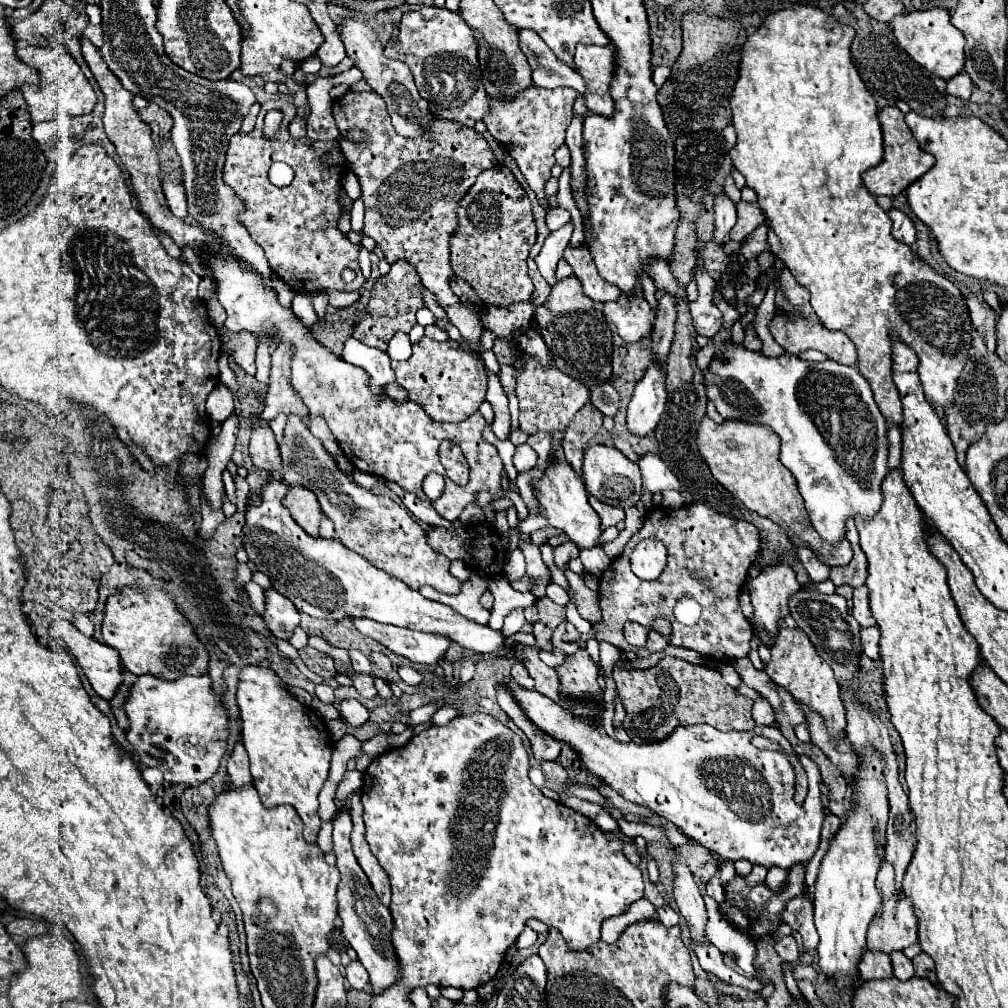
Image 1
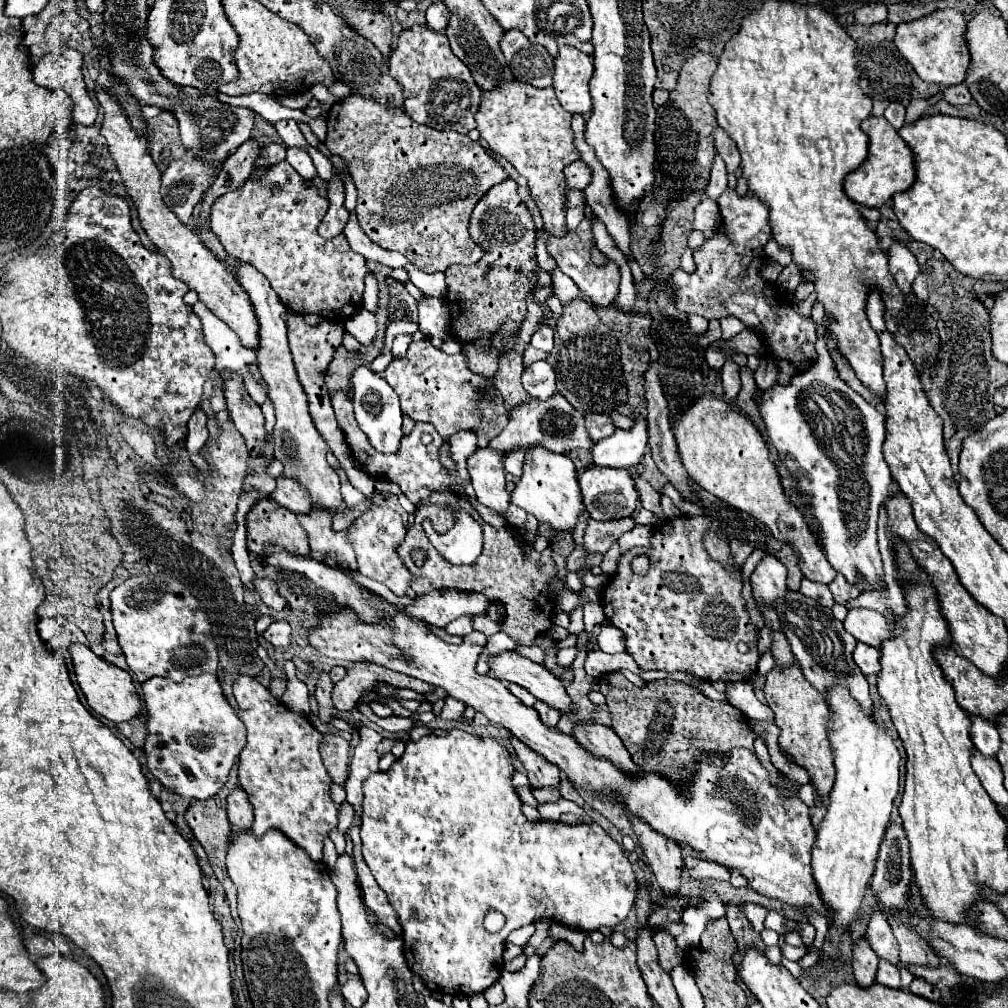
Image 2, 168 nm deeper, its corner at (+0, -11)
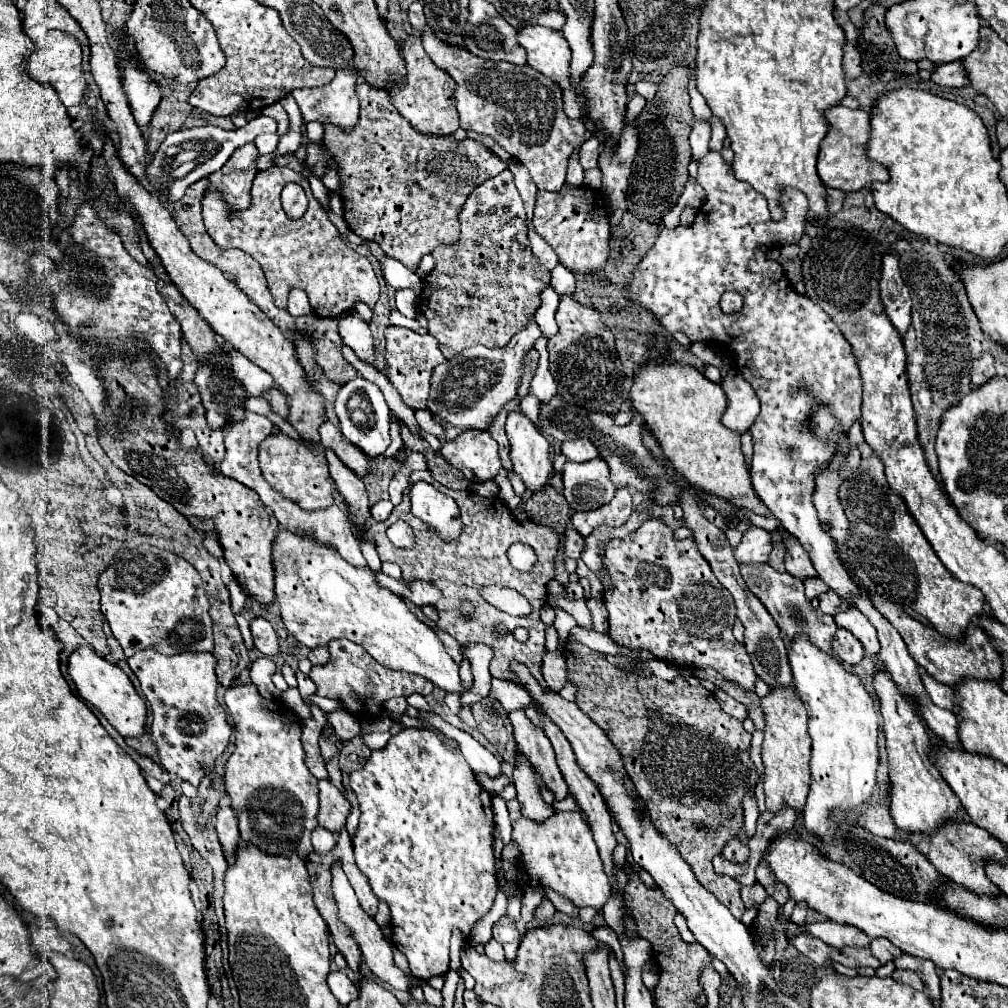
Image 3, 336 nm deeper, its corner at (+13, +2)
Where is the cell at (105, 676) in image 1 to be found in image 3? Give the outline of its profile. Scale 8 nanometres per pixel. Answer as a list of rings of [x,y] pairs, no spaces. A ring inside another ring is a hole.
[[[78,647],[68,659],[68,675],[72,677],[78,695],[86,703],[94,705],[118,729],[122,737],[138,737],[144,733],[146,705],[134,691],[132,681],[124,675],[124,671],[118,665],[96,655],[96,651],[90,647]]]

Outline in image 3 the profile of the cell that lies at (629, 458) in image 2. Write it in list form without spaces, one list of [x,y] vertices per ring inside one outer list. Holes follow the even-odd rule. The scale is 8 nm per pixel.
[[[582,437],[582,439],[574,439],[574,441],[564,441],[562,453],[574,463],[584,463],[584,461],[598,457],[598,447],[592,441],[586,441]]]

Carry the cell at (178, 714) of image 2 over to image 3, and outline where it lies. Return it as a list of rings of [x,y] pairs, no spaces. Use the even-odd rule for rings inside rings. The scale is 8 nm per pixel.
[[[154,649],[138,651],[128,659],[130,669],[140,681],[142,693],[152,707],[152,739],[156,741],[156,757],[154,761],[168,773],[192,783],[200,785],[200,781],[212,773],[216,757],[228,747],[232,727],[226,721],[226,711],[216,699],[216,659],[212,653],[180,653],[174,657],[166,657],[156,653]]]

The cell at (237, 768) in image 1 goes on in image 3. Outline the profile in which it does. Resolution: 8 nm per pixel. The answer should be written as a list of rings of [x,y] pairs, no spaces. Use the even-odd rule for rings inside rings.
[[[230,805],[220,807],[216,813],[216,831],[220,835],[220,843],[224,849],[224,855],[228,861],[232,861],[236,847],[240,845],[240,833],[238,833],[238,819]]]

